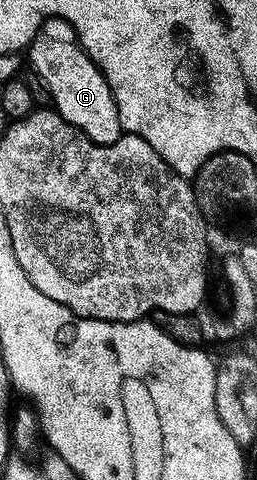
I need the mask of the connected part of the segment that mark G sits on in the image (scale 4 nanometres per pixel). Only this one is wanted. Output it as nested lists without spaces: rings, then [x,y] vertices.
[[[62,18],[48,19],[41,27],[41,31],[33,40],[33,45],[27,51],[27,62],[28,65],[29,62],[33,65],[33,70],[41,77],[42,84],[49,89],[54,102],[52,105],[57,113],[63,116],[63,120],[67,120],[67,124],[75,127],[80,134],[86,134],[97,146],[110,146],[122,138],[121,117],[111,84],[100,68],[93,63],[93,57],[81,49],[81,43],[73,27],[68,26]]]

